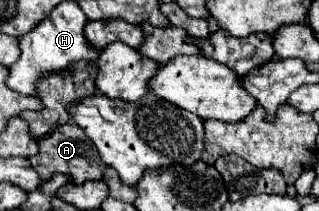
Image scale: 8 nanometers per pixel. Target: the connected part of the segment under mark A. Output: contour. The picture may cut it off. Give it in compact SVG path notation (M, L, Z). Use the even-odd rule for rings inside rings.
M75 123L59 125L51 135L39 139L39 155L31 157L29 161L31 161L33 169L39 171L43 181L53 177L55 173L65 173L65 175L69 175L73 179L73 183L79 183L79 185L85 183L85 181L101 179L103 169L107 169L107 165L103 163L103 159L99 157L97 149L95 149L93 141Z

